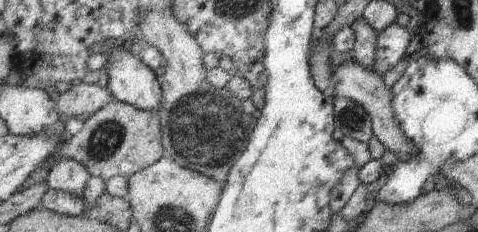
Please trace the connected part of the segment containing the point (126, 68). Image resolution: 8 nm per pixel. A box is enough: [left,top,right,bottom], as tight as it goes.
[106,45,163,113]

